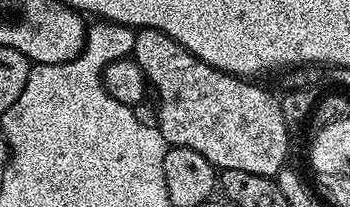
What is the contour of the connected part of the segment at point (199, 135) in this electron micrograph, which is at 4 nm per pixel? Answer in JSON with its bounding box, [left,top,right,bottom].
[131,30,290,178]

